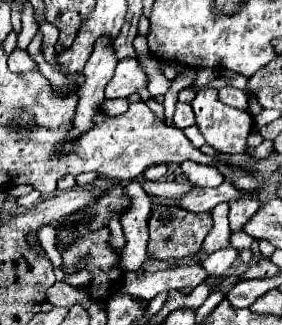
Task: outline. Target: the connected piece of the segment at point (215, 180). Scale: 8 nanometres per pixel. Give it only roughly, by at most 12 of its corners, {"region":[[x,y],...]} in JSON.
{"region":[[186,161],[180,167],[198,187],[218,187],[218,169]]}

